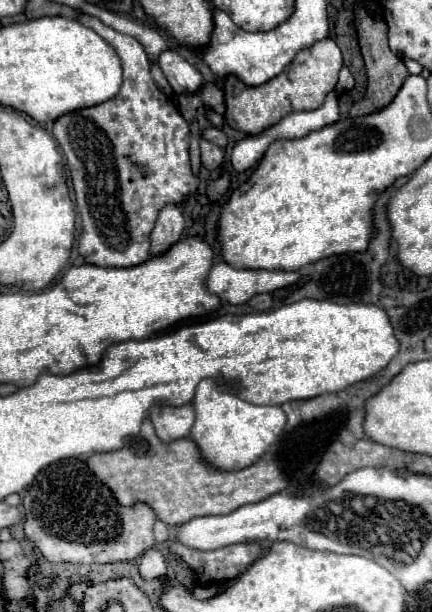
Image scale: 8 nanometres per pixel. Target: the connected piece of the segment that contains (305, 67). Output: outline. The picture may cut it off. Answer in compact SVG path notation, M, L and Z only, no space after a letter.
M325 38L315 44L315 56L313 56L311 48L301 50L295 56L295 60L279 76L271 78L263 86L253 88L253 86L243 84L235 76L227 76L225 86L223 86L225 104L227 104L227 112L225 112L227 124L233 130L257 136L257 134L265 132L267 128L271 128L273 124L277 124L279 120L283 120L291 112L317 110L323 104L325 96L335 88L341 64L343 64L341 50L337 48L337 44L331 38Z

